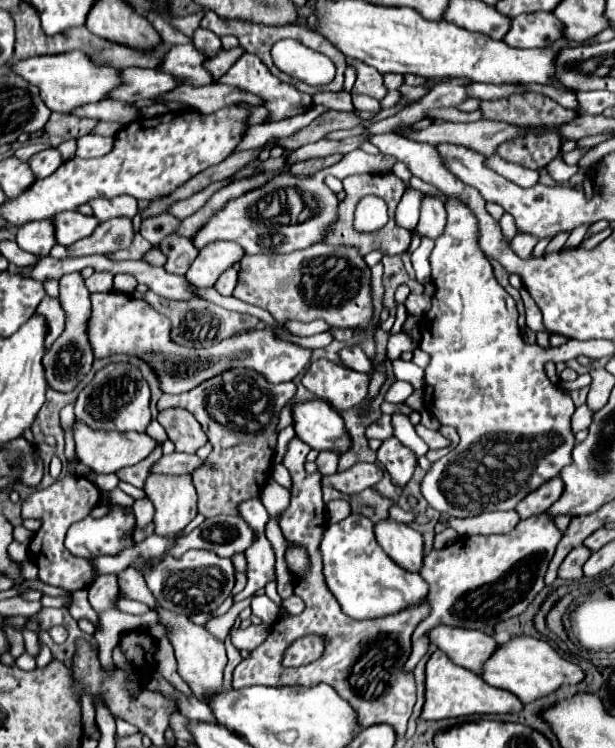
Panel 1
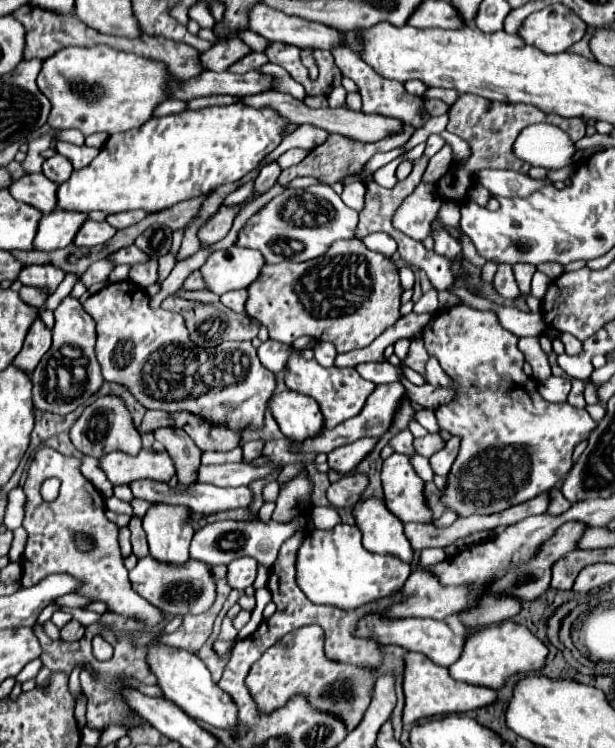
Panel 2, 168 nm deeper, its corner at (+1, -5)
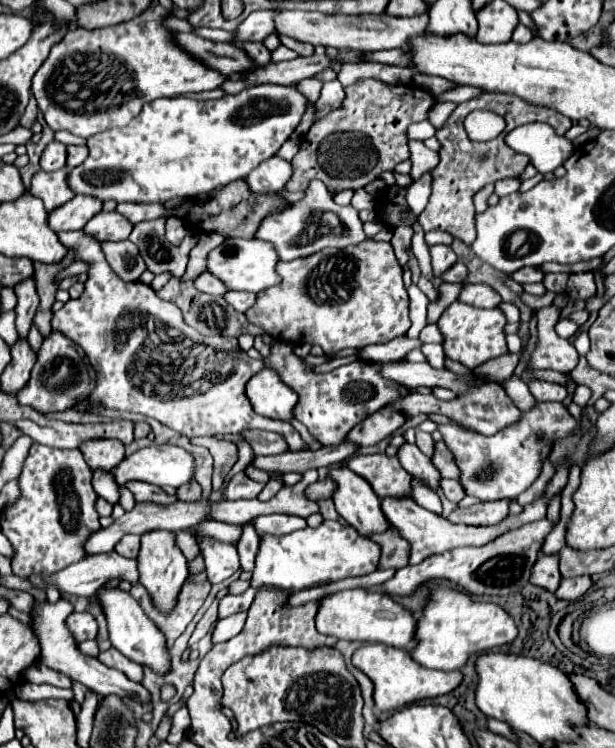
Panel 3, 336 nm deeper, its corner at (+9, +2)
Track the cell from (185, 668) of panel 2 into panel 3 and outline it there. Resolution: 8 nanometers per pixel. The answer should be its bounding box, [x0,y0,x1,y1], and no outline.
[98,589,172,675]

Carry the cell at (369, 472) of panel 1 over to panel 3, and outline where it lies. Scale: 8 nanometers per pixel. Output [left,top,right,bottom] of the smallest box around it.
[306,479,336,501]

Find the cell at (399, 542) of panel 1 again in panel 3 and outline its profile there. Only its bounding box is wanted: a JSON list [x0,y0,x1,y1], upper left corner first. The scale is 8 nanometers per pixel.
[330,467,390,537]

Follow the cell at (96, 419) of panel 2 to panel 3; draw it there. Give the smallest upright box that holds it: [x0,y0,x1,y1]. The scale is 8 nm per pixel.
[78,439,124,471]

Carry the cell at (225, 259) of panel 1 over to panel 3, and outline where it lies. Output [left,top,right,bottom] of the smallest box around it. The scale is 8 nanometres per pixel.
[206,237,280,293]

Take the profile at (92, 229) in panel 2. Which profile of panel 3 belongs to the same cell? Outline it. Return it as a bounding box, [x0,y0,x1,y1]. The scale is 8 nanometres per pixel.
[84,211,134,241]

